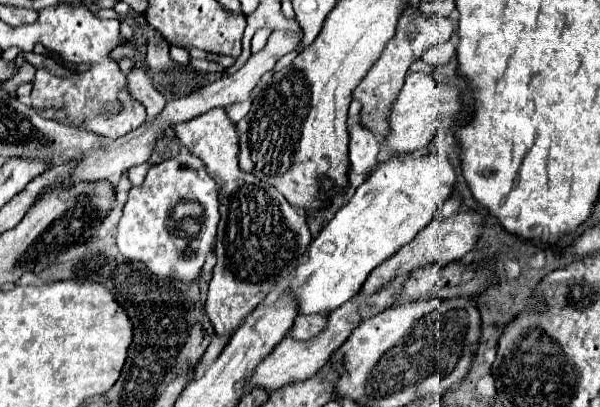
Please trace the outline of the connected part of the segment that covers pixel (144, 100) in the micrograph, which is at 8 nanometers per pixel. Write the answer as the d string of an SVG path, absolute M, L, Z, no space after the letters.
M140 63L132 67L132 71L126 75L126 89L132 99L140 101L146 107L146 123L154 121L158 113L162 113L162 107L166 105L164 95L154 87L154 81L148 73L148 69Z

